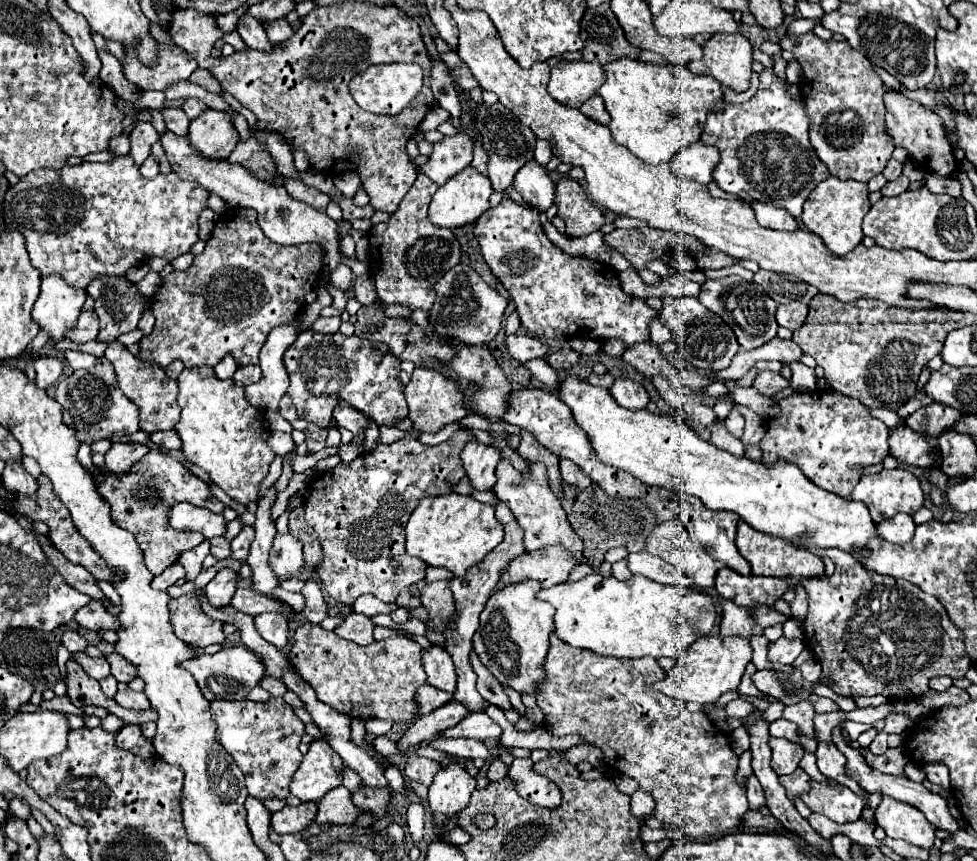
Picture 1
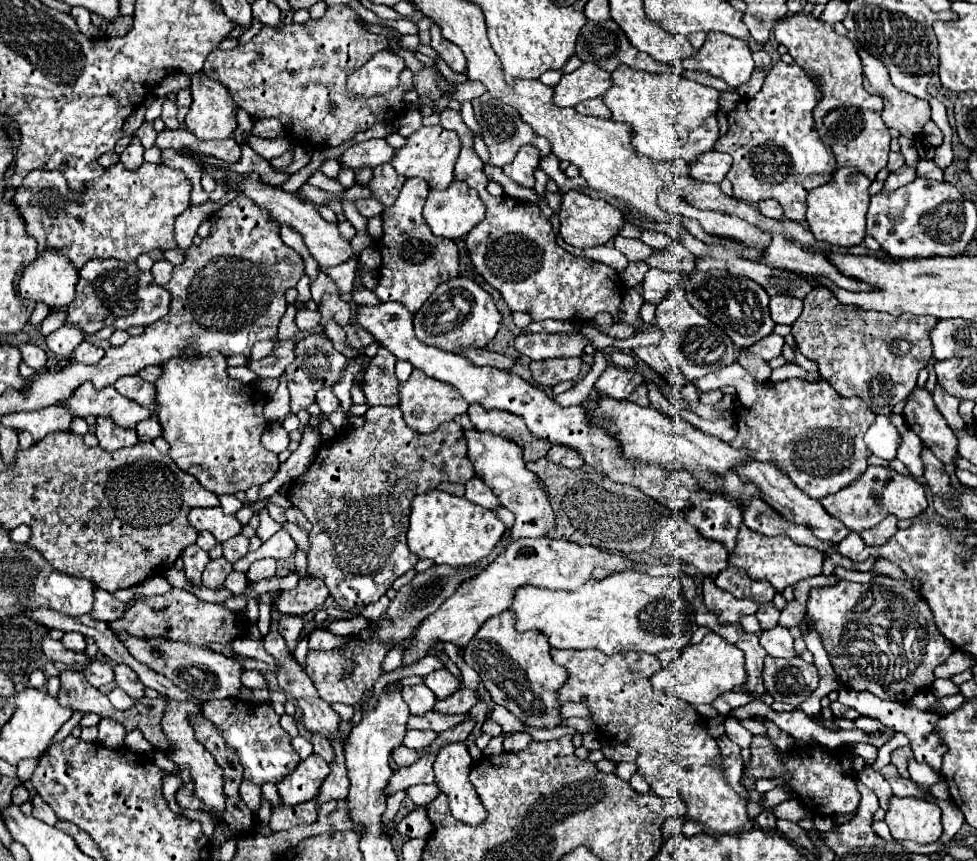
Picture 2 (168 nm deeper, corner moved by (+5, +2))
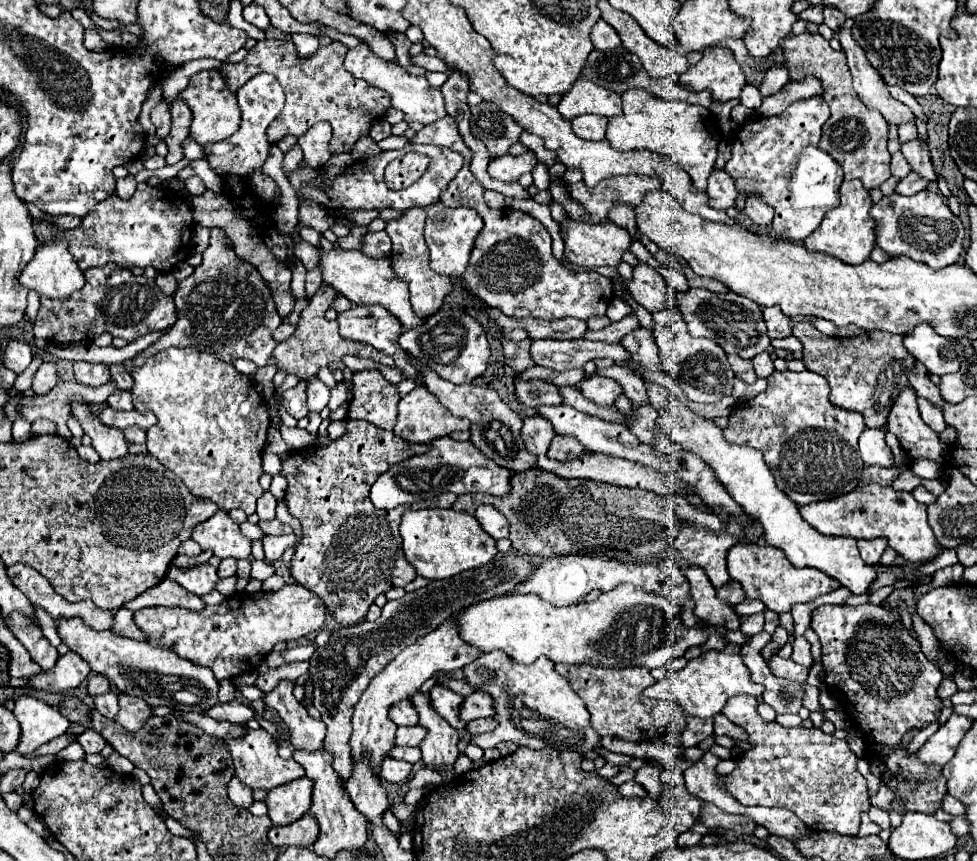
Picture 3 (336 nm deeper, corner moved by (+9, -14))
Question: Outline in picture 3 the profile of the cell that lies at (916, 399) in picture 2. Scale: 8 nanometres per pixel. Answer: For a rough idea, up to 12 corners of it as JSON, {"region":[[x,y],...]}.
{"region":[[916,394],[896,398],[888,430],[910,458],[942,464],[946,444],[920,418]]}

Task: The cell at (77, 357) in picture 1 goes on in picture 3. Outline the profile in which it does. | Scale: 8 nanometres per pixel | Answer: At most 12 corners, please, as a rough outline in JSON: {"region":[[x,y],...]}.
{"region":[[74,362],[74,378],[86,386],[110,380],[104,364]]}

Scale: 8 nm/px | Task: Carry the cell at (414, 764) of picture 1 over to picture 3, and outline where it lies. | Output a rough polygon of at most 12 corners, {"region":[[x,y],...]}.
{"region":[[396,758],[382,762],[380,776],[388,782],[404,782],[412,764]]}

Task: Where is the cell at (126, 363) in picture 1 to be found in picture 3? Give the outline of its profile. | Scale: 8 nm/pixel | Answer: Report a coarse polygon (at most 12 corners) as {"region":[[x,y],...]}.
{"region":[[116,390],[106,402],[116,410],[134,410],[130,392]]}

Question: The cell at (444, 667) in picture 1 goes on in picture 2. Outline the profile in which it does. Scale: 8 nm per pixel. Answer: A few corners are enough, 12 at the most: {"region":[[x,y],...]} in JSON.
{"region":[[436,670],[424,684],[446,700],[460,688],[460,680],[448,670]]}

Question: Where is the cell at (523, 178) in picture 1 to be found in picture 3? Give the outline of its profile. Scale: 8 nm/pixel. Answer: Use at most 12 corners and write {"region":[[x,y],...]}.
{"region":[[536,154],[502,156],[488,164],[488,174],[518,182],[536,166]]}

